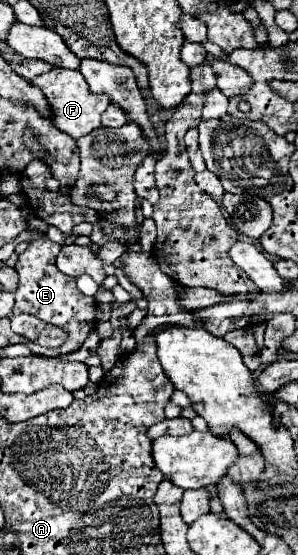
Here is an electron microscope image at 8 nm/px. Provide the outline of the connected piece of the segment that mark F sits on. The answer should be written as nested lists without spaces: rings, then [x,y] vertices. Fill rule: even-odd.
[[[54,67],[52,71],[32,79],[32,85],[36,85],[44,93],[44,97],[48,99],[54,127],[64,131],[72,139],[80,139],[80,137],[92,133],[94,129],[98,129],[100,127],[100,117],[106,111],[106,107],[110,105],[110,99],[106,95],[90,93],[88,83],[86,83],[86,79],[82,77],[80,71]]]

